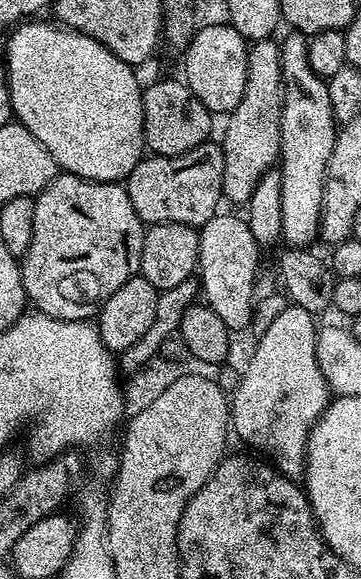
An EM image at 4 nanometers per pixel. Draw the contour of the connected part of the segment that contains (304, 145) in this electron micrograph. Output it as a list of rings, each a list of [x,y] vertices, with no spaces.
[[[295,31],[286,35],[279,44],[286,86],[278,162],[282,175],[281,240],[289,248],[307,248],[319,236],[324,177],[333,143],[336,142],[338,125],[333,119],[327,82],[314,75],[310,67],[307,38]]]

